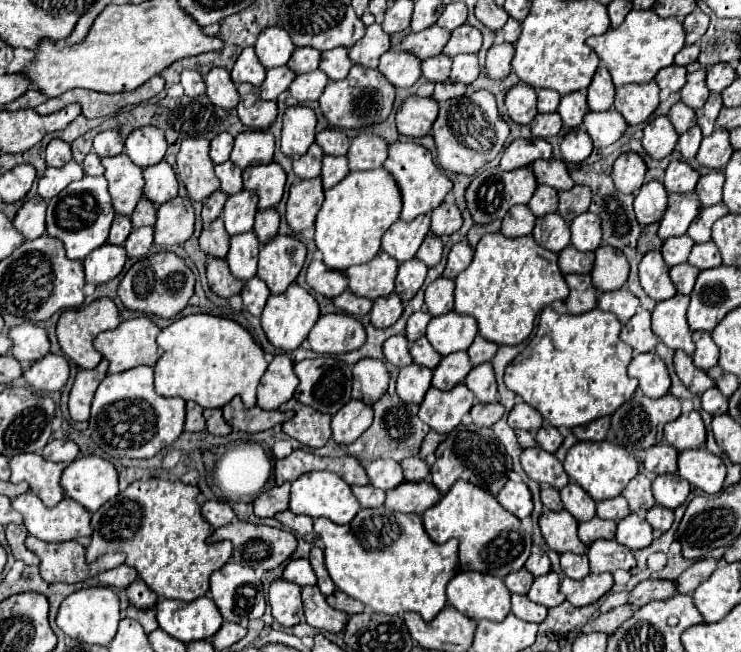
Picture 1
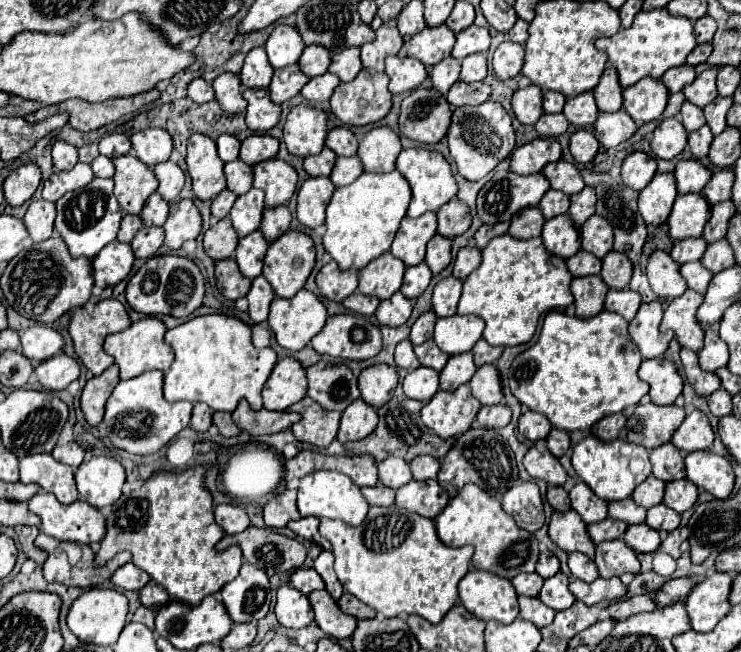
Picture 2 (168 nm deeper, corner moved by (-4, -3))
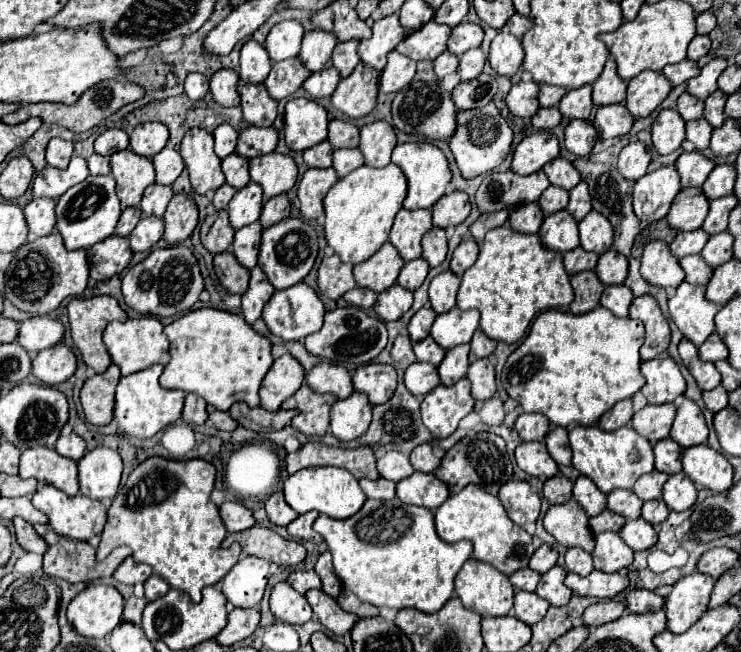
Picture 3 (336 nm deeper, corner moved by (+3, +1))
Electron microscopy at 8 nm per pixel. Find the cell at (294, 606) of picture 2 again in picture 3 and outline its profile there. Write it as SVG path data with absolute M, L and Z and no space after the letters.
M279 582L273 588L269 604L271 604L273 616L287 624L305 624L313 616L305 596L293 590L287 582Z

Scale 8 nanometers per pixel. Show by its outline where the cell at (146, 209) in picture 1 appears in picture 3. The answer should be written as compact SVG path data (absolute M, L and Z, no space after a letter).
M151 184L143 192L141 200L141 212L143 216L163 216L169 200L173 196L171 186L161 186L161 184Z

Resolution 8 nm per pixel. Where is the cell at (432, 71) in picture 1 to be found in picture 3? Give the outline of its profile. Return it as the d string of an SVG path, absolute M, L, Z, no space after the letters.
M443 52L439 58L435 58L435 74L437 74L437 78L453 74L455 70L457 70L457 56L453 56L451 52Z

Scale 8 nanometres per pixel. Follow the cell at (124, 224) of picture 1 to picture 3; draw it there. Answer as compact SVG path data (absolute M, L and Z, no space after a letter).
M139 206L125 208L125 210L121 212L121 216L119 216L115 234L117 234L117 236L129 236L129 234L133 232L133 228L137 226L139 220L141 220L141 208L139 208Z

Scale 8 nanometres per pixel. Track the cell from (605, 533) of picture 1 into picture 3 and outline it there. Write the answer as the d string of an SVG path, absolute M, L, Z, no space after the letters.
M609 510L601 512L599 516L589 518L589 526L591 526L593 534L601 534L601 532L607 532L607 530L619 532L623 524L625 524L625 518L619 516L619 514L613 514L613 512L609 512Z

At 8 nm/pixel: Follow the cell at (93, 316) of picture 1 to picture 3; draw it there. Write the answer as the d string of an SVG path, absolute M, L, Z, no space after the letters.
M95 296L95 298L73 298L67 306L67 314L69 314L69 326L71 326L71 338L75 348L79 350L83 362L93 368L95 372L105 372L107 366L111 364L111 356L107 352L107 348L103 350L103 340L101 334L105 330L105 326L113 320L127 320L127 314L121 310L119 302L113 296Z

